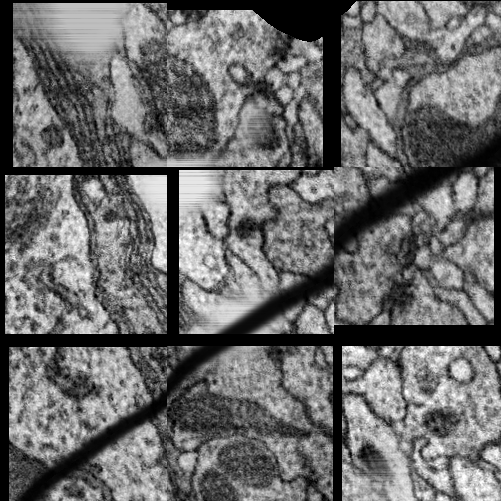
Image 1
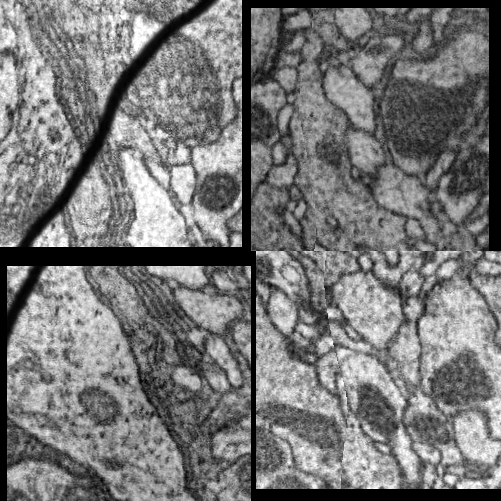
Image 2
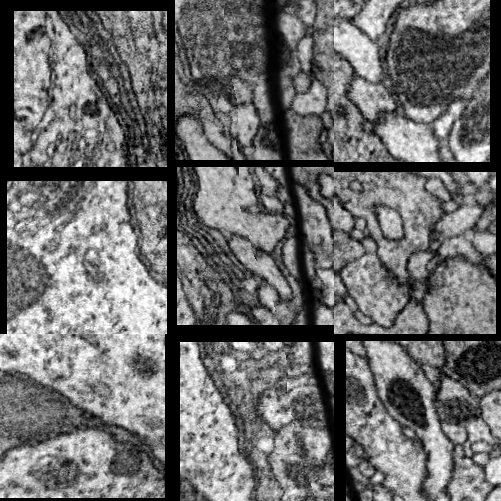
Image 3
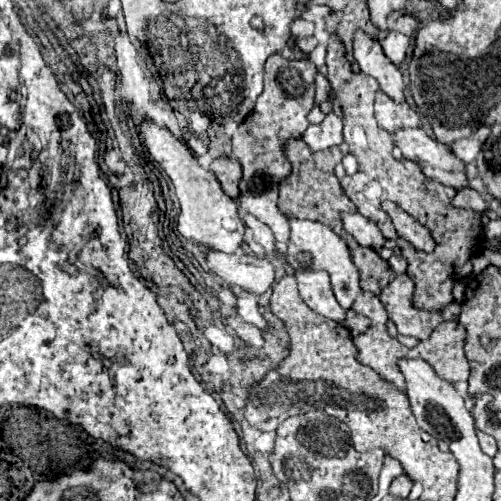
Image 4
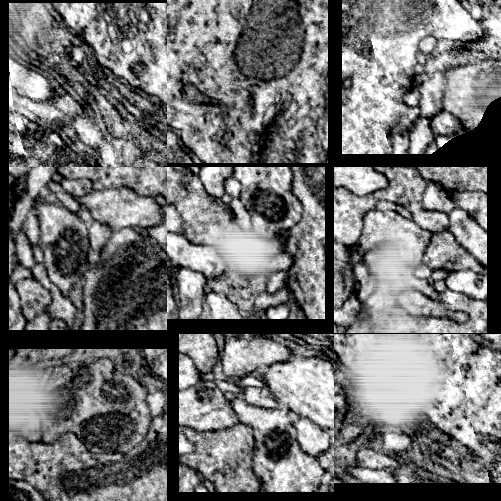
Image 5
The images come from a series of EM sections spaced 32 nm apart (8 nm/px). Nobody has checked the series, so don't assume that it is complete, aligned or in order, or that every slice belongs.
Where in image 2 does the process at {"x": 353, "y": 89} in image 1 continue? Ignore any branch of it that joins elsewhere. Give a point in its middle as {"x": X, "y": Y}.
{"x": 344, "y": 88}

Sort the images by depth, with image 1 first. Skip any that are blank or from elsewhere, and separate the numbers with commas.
1, 4, 5, 3, 2

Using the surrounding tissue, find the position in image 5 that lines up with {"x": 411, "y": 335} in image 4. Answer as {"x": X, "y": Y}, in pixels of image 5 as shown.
{"x": 383, "y": 211}

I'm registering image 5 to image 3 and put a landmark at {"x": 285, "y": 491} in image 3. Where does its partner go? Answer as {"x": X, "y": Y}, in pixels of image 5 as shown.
{"x": 113, "y": 371}

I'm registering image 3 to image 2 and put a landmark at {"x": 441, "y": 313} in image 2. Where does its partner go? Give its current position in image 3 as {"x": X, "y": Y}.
{"x": 448, "y": 290}

